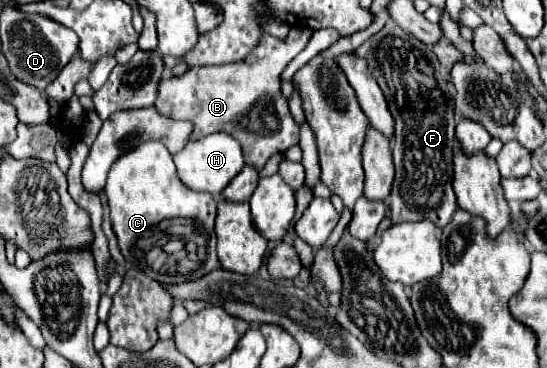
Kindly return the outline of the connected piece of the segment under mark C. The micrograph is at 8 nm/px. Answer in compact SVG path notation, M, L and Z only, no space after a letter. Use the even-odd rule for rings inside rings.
M146 141L138 149L122 155L112 165L104 191L110 205L112 229L128 267L138 269L164 285L196 281L218 267L214 233L216 201L210 193L192 191L178 179L172 155L160 141ZM176 217L194 223L194 239L188 241L178 237L178 231L172 231L172 225L164 223L166 219ZM204 243L206 247L192 247Z

